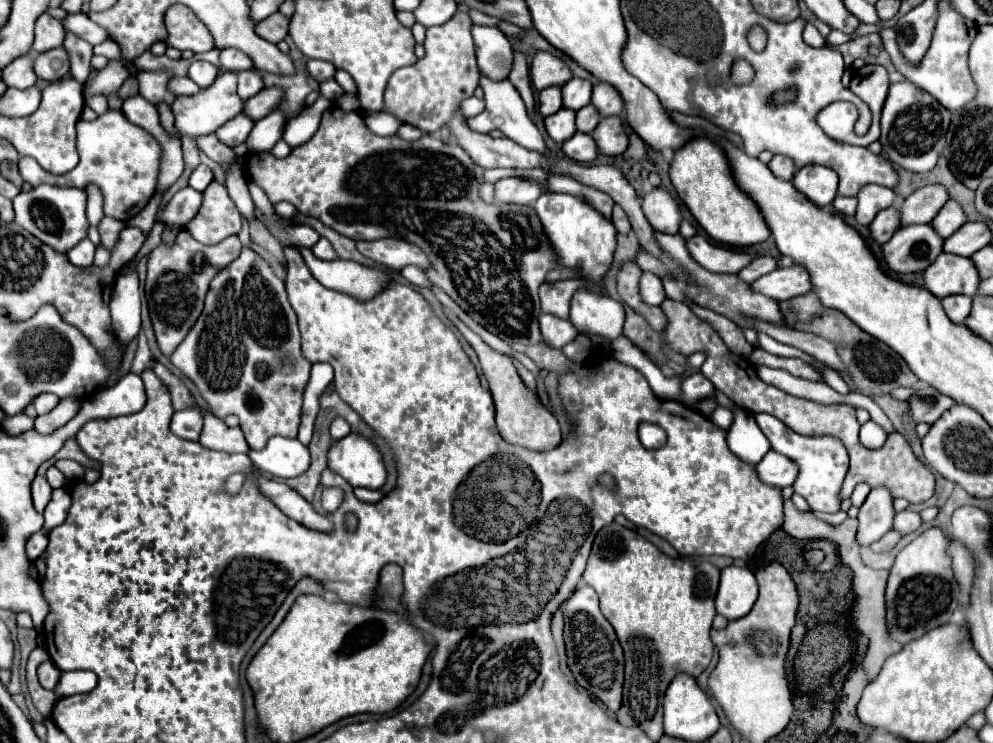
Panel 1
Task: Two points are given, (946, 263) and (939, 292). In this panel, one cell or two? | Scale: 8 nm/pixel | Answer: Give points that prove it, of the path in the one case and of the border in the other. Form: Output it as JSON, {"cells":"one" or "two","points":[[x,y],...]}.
{"cells":"one","points":[[942,278]]}

